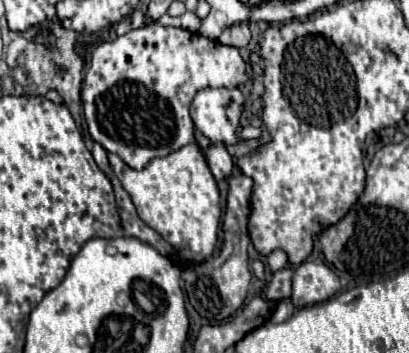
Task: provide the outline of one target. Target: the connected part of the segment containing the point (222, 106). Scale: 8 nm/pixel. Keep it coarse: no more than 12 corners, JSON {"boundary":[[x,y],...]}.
{"boundary":[[202,89],[190,115],[212,143],[236,145],[240,89]]}

